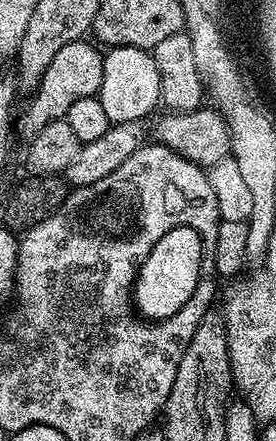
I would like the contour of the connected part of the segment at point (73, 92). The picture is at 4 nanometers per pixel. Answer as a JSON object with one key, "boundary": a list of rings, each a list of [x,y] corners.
{"boundary":[[[83,38],[68,42],[68,46],[56,50],[56,58],[48,62],[48,68],[44,70],[44,76],[40,78],[37,88],[29,93],[30,101],[26,109],[19,111],[16,116],[16,132],[29,138],[40,134],[48,122],[63,119],[68,114],[68,106],[77,102],[80,98],[97,96],[100,90],[100,82],[104,76],[103,53],[89,39]]]}

